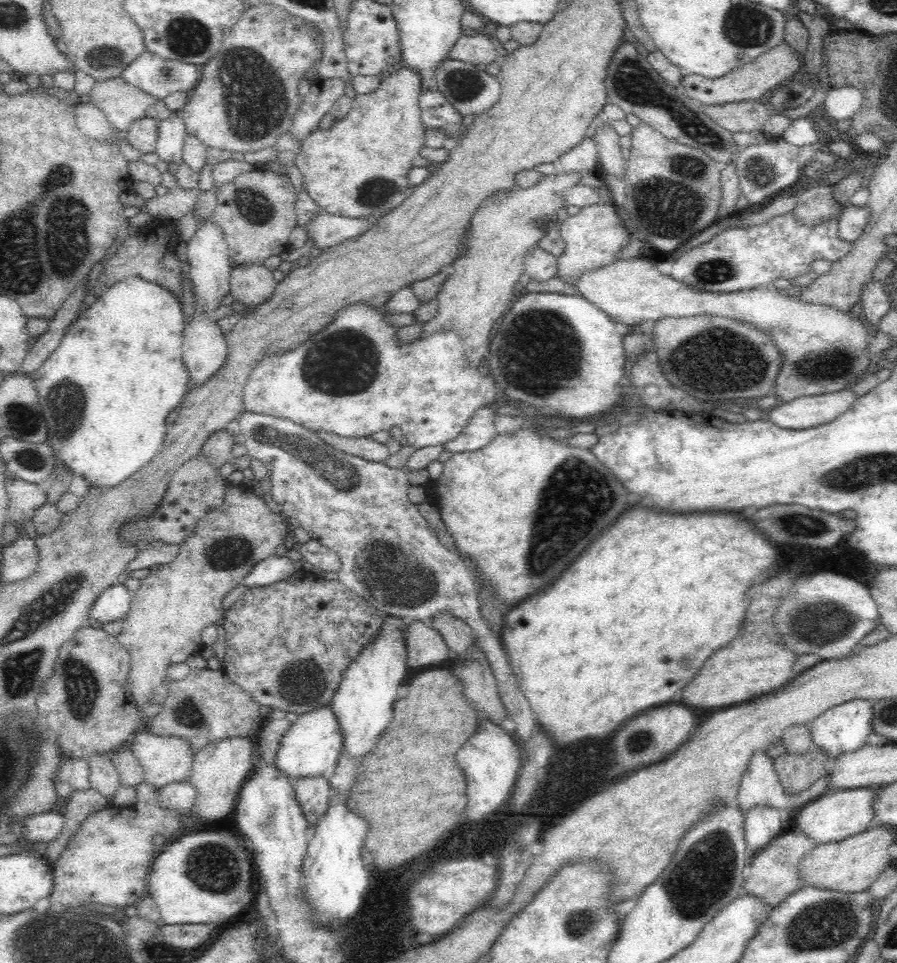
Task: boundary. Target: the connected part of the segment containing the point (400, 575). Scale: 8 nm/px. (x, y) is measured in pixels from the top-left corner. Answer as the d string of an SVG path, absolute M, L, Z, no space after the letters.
M242 410L236 418L248 456L268 468L272 500L282 508L286 520L298 520L312 540L338 554L342 564L338 570L340 582L348 590L372 602L386 616L408 616L410 620L426 622L446 612L460 618L472 630L480 652L496 676L508 718L516 722L516 738L526 742L534 728L538 728L536 716L500 650L502 640L490 632L482 616L476 580L466 568L466 562L438 542L434 530L418 514L416 506L408 502L408 490L412 486L408 482L408 470L394 470L382 462L370 462L336 450L316 432L286 418L250 410Z

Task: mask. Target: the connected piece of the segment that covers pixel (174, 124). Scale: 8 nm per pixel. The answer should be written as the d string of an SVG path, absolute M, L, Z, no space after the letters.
M174 114L158 122L156 156L160 162L166 164L184 162L184 134L186 134L186 122L180 114Z

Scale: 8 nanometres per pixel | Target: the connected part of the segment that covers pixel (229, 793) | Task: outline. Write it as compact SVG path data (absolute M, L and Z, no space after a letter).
M226 738L222 742L212 742L198 750L188 778L188 782L192 782L198 792L198 798L192 806L194 814L198 814L202 820L218 820L226 814L232 816L240 798L238 794L244 782L252 776L252 772L252 746L248 738Z

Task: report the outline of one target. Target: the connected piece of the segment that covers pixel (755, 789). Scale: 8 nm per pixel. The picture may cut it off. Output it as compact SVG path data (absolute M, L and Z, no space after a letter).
M758 752L758 754L754 754L754 758L750 760L750 766L746 768L746 774L744 774L744 778L742 778L742 784L740 784L740 790L738 790L738 796L736 796L736 804L738 804L738 810L740 812L750 812L752 808L762 808L762 806L768 806L768 808L776 808L776 810L796 810L798 806L800 808L804 808L806 804L810 804L810 802L814 802L814 800L818 800L822 794L826 794L826 788L830 788L830 780L832 780L832 776L824 776L824 778L820 778L820 780L816 780L814 782L814 786L810 786L808 788L808 792L802 792L802 794L798 794L798 796L788 796L786 792L784 792L784 788L780 786L780 780L778 780L778 772L776 772L776 768L774 768L774 762L770 762L770 758L766 756L766 754L762 754L762 752Z

